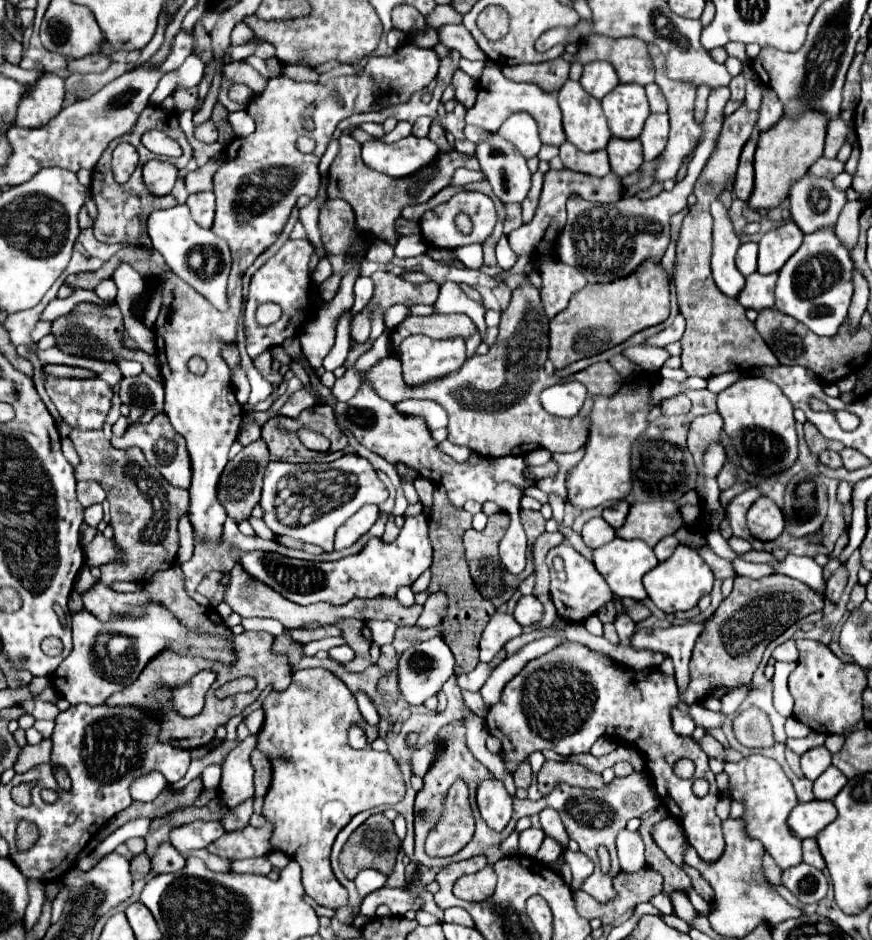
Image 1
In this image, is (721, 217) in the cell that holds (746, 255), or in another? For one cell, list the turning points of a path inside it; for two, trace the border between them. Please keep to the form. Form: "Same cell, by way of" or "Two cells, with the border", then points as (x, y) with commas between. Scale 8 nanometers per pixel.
Two cells, with the border (742, 241), (740, 243), (740, 248), (737, 250), (736, 253), (736, 265), (738, 271), (741, 272), (743, 276), (746, 277)

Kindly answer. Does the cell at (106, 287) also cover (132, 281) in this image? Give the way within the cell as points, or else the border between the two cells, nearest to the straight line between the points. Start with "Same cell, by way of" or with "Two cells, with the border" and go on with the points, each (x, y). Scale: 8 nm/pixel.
Two cells, with the border (113, 277), (113, 280), (115, 281), (115, 284), (118, 288), (118, 291), (115, 292), (114, 301)

